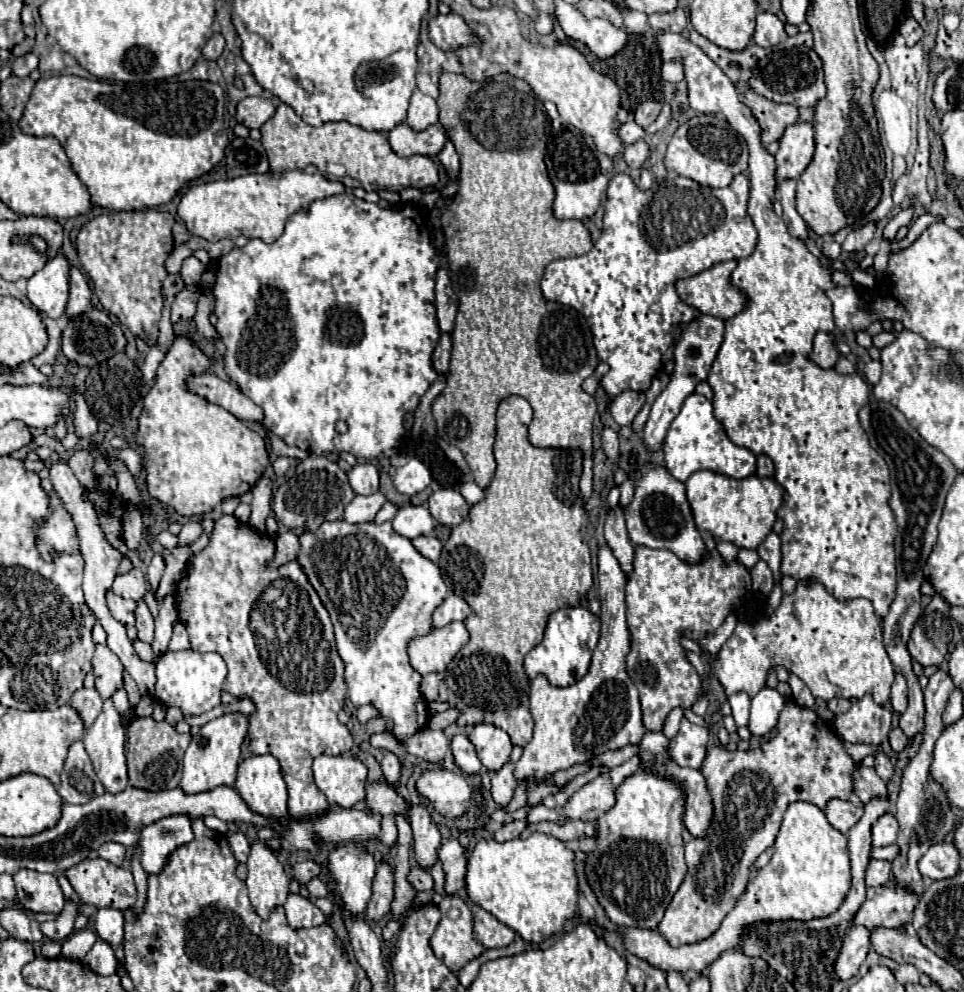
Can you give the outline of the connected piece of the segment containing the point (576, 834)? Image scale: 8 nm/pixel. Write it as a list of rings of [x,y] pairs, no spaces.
[[[565,818],[563,824],[557,822],[537,822],[537,824],[527,824],[527,828],[521,832],[521,838],[527,838],[531,832],[543,832],[549,834],[553,838],[559,838],[563,842],[567,840],[581,840],[585,836],[595,838],[597,836],[597,828],[593,822],[583,822],[583,820],[571,820]]]

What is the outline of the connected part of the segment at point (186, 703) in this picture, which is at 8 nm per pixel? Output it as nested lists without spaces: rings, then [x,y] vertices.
[[[191,648],[181,652],[165,652],[157,658],[155,698],[167,706],[181,708],[185,716],[209,712],[221,704],[221,684],[225,680],[225,674],[227,666],[217,652],[201,654]]]

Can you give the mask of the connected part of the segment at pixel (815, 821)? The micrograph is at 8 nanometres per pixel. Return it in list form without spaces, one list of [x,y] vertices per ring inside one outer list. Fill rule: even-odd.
[[[793,802],[789,804],[777,840],[773,844],[773,856],[765,868],[757,872],[755,878],[749,880],[745,894],[735,904],[735,908],[725,916],[721,928],[707,940],[697,944],[687,944],[679,948],[671,948],[663,936],[655,930],[643,928],[627,928],[621,932],[623,946],[647,960],[651,966],[661,970],[679,970],[679,972],[701,972],[723,952],[737,948],[741,942],[741,934],[745,926],[753,922],[761,922],[761,918],[775,920],[813,920],[821,916],[833,914],[845,900],[851,888],[851,868],[849,868],[849,852],[847,838],[835,830],[821,808],[809,802]]]

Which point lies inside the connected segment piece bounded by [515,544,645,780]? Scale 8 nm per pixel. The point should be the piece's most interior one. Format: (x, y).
(601, 712)

